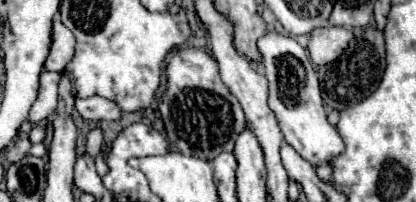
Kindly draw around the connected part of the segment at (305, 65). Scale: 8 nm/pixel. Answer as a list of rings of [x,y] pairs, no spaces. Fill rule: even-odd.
[[[270,30],[266,36],[258,40],[258,50],[266,66],[266,78],[270,82],[268,104],[278,118],[286,142],[314,166],[322,162],[332,164],[334,158],[344,154],[344,142],[336,132],[336,126],[332,126],[326,120],[318,76],[312,68],[308,52],[294,38],[282,36],[274,30]]]

